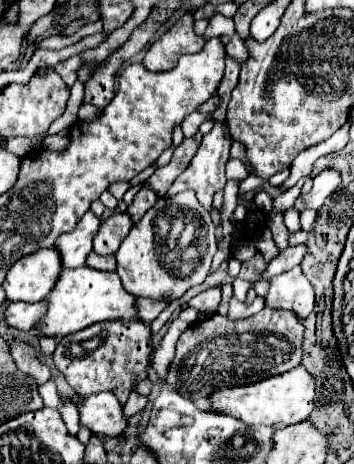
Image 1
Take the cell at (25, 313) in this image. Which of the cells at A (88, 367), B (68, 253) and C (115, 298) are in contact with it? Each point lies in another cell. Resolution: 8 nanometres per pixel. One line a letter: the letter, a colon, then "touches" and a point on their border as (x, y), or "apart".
A: apart
B: apart
C: touches (43, 314)

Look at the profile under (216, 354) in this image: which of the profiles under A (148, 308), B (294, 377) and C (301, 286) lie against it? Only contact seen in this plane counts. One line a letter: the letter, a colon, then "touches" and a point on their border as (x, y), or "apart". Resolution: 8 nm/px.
A: apart
B: touches (254, 382)
C: touches (285, 310)

